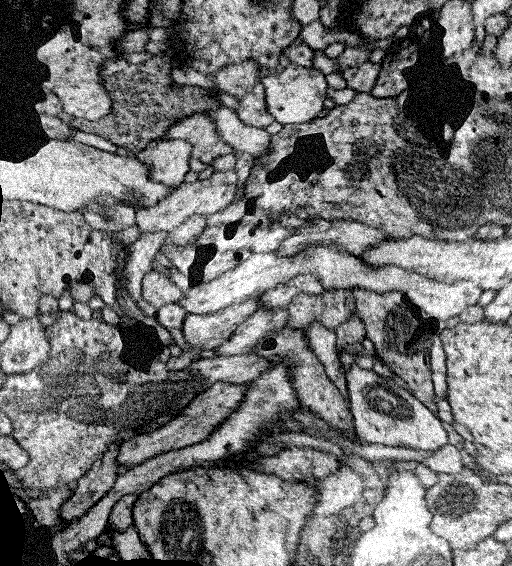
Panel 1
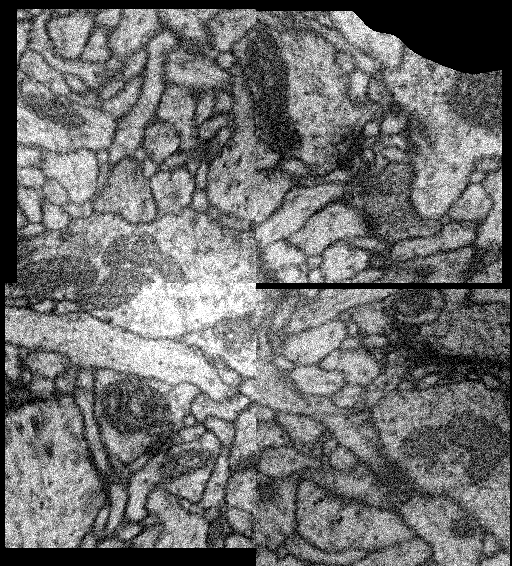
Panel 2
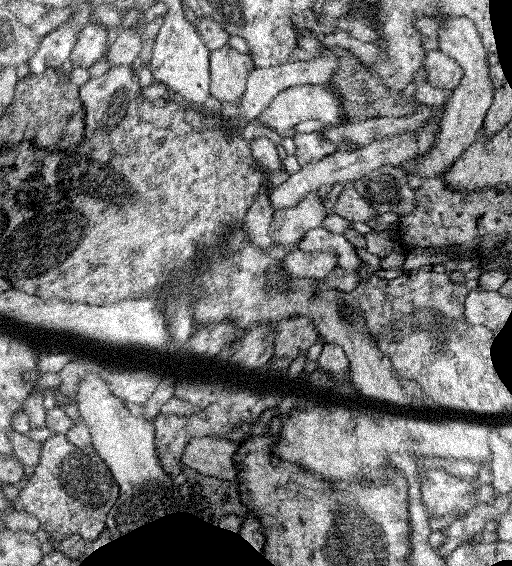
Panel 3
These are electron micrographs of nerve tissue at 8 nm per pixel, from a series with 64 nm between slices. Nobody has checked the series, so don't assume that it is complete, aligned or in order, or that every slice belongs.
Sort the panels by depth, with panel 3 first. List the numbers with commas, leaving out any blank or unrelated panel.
3, 2, 1

